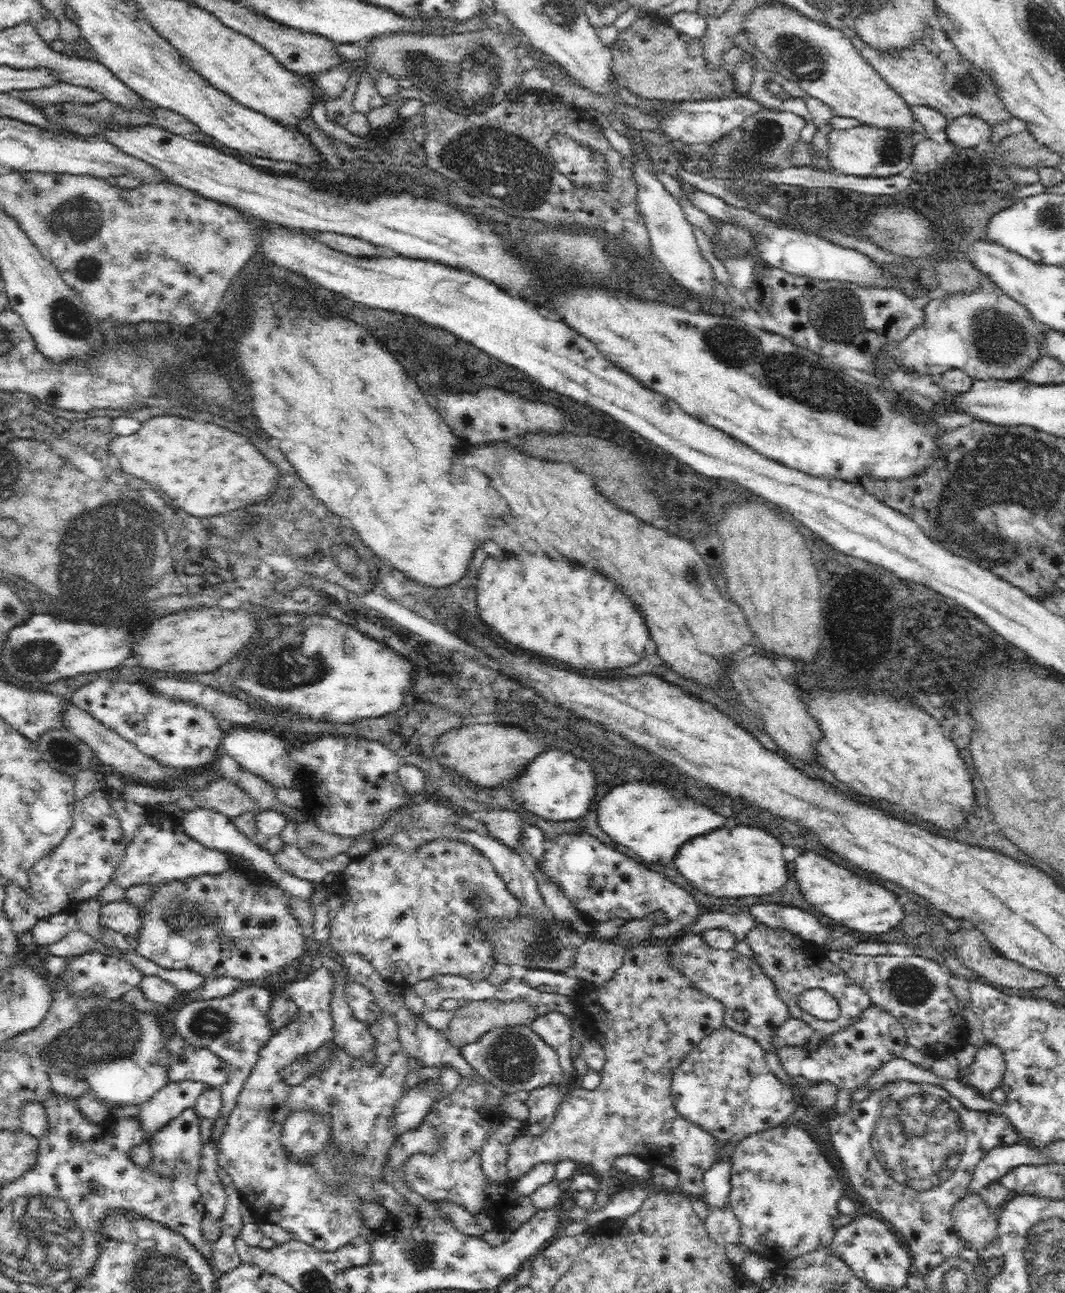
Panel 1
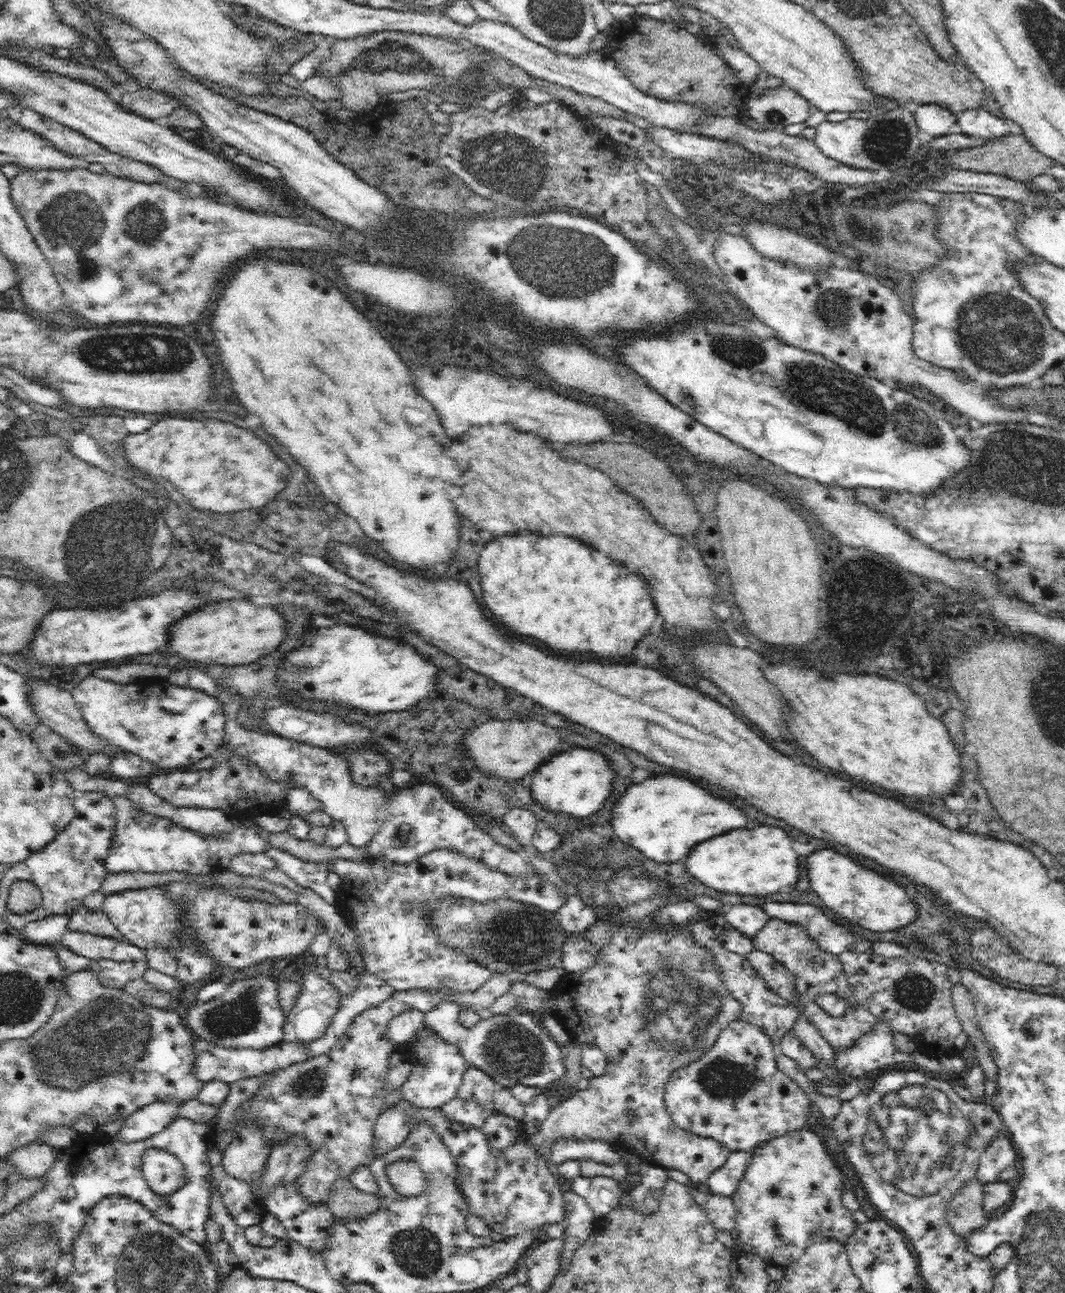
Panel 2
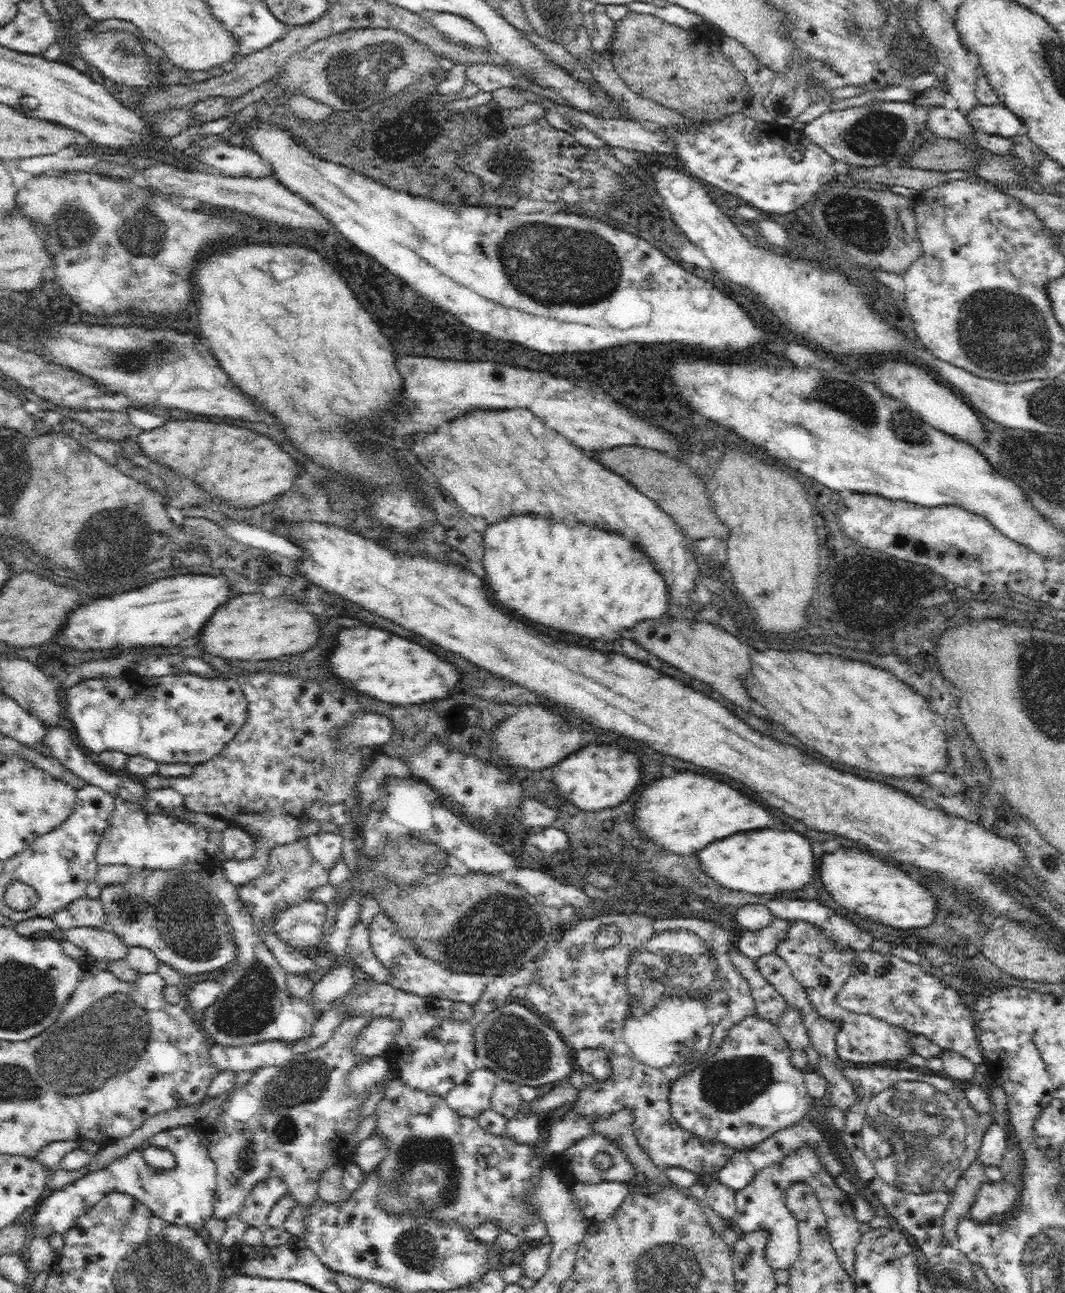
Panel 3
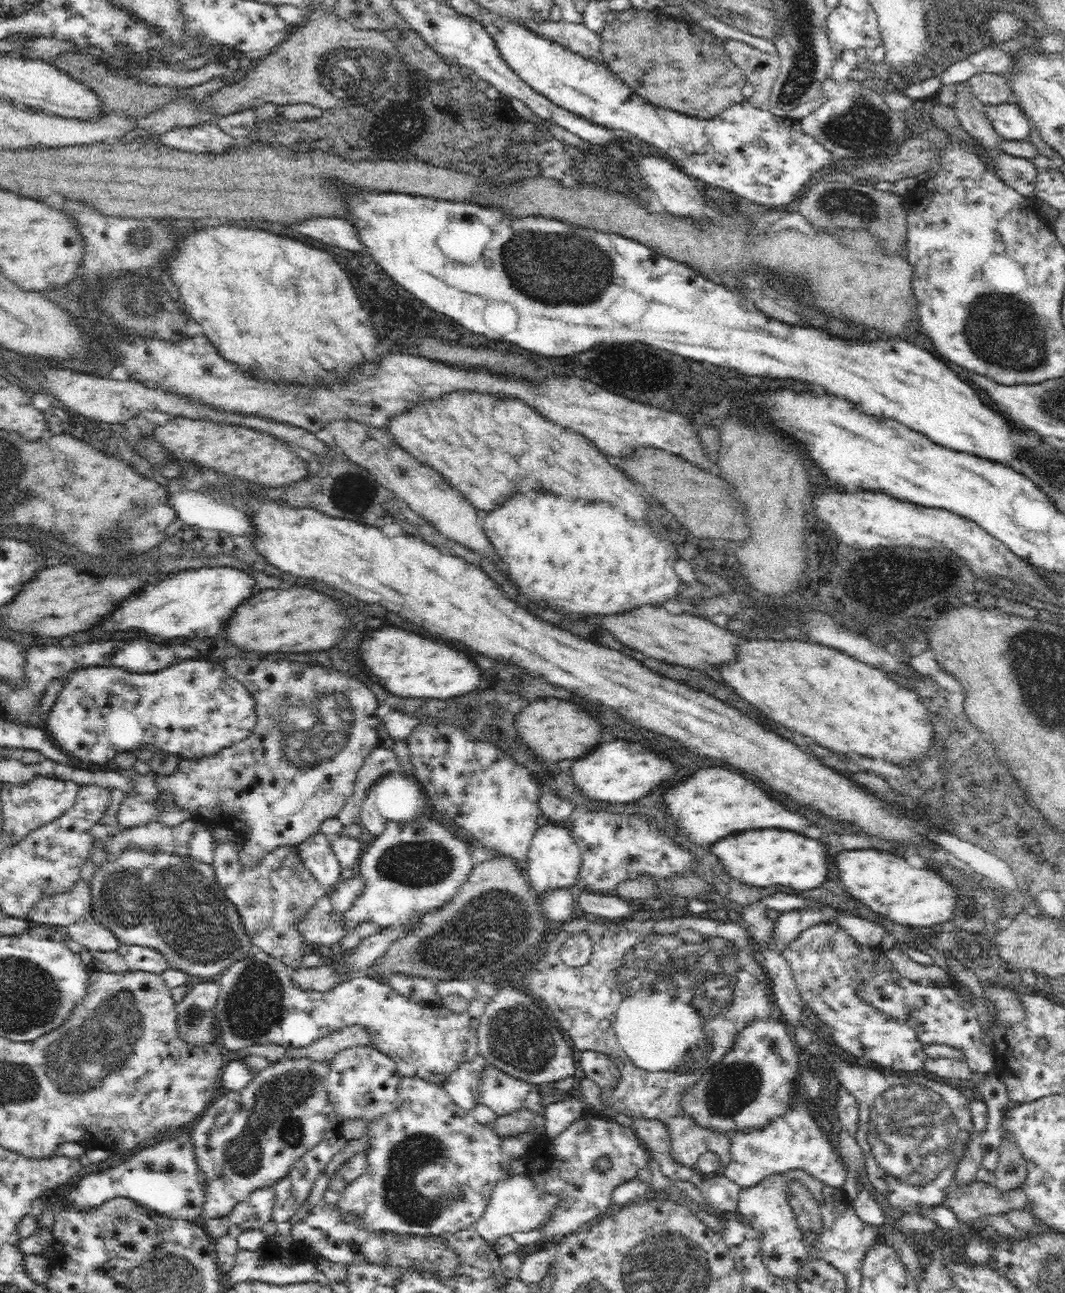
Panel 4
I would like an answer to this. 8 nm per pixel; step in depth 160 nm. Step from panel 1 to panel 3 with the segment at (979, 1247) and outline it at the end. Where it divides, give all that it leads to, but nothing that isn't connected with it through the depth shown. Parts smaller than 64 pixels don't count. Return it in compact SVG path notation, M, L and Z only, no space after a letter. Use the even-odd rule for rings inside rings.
M978 1160L974 1166L961 1174L947 1209L943 1216L943 1231L952 1246L958 1247L958 1227L961 1220L971 1218L971 1208L980 1187L986 1181L984 1167Z

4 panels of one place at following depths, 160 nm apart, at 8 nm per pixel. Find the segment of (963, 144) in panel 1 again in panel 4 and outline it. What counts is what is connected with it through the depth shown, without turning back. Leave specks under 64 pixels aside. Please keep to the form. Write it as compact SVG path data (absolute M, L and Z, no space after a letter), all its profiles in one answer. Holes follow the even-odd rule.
M1002 103L984 108L986 119L992 124L999 137L1014 140L1028 138L1031 123L1028 117L1018 109L1016 103Z

